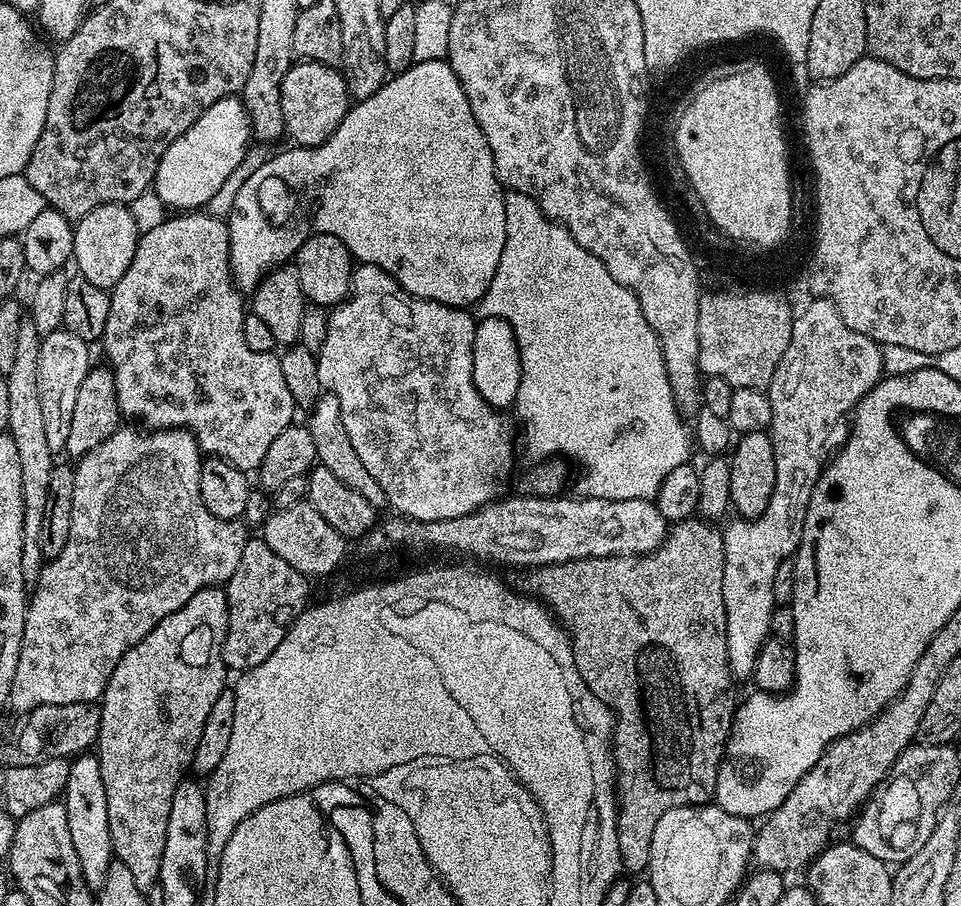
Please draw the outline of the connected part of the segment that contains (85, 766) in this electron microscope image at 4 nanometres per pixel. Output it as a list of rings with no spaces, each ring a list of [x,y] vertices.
[[[81,754],[69,763],[62,803],[70,822],[74,851],[78,854],[78,862],[82,862],[82,878],[88,888],[99,890],[106,882],[110,862],[114,859],[110,842],[110,818],[106,818],[106,786],[102,786],[99,756]]]

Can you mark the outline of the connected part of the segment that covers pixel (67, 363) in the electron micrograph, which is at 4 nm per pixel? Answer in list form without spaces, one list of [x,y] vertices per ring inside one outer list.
[[[67,330],[51,332],[40,342],[38,354],[38,395],[42,398],[42,418],[46,418],[46,442],[54,454],[66,449],[66,438],[70,434],[70,418],[74,415],[74,394],[82,386],[90,367],[88,361],[89,341],[78,338],[78,334]]]

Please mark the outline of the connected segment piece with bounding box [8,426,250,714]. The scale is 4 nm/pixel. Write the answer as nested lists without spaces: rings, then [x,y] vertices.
[[[121,426],[116,432],[94,450],[79,457],[74,464],[74,506],[70,514],[70,538],[66,538],[66,546],[57,556],[51,557],[40,569],[40,576],[28,596],[28,609],[24,612],[24,629],[22,630],[22,646],[18,654],[18,670],[14,670],[14,682],[8,699],[11,711],[19,714],[33,712],[38,706],[47,704],[73,704],[74,702],[96,702],[104,695],[110,682],[110,674],[114,674],[114,666],[139,640],[146,638],[162,618],[174,614],[194,594],[203,588],[223,585],[238,570],[238,562],[242,559],[242,550],[246,550],[246,542],[250,538],[250,529],[243,519],[223,520],[214,518],[210,510],[202,502],[202,490],[198,490],[200,462],[202,453],[196,438],[186,428],[157,428],[141,430],[139,427]]]

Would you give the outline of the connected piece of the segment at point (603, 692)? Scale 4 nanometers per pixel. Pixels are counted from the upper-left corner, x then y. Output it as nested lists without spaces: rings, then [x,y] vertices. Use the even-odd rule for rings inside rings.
[[[703,518],[677,520],[671,525],[664,541],[653,552],[642,553],[640,556],[591,556],[581,560],[566,560],[561,564],[541,564],[533,567],[525,578],[527,595],[535,598],[559,620],[561,628],[568,633],[572,642],[574,666],[578,666],[578,674],[582,674],[582,682],[590,686],[590,690],[602,702],[606,702],[612,710],[614,727],[610,737],[612,742],[612,760],[616,764],[616,829],[618,830],[618,850],[620,863],[625,869],[643,873],[648,867],[650,858],[650,838],[654,834],[654,826],[658,826],[658,818],[666,814],[666,810],[674,810],[687,804],[706,804],[713,799],[716,791],[716,779],[720,762],[724,759],[724,743],[732,729],[732,718],[736,715],[738,696],[732,693],[734,677],[728,665],[726,650],[726,606],[722,602],[722,574],[724,573],[724,533],[715,523]]]

